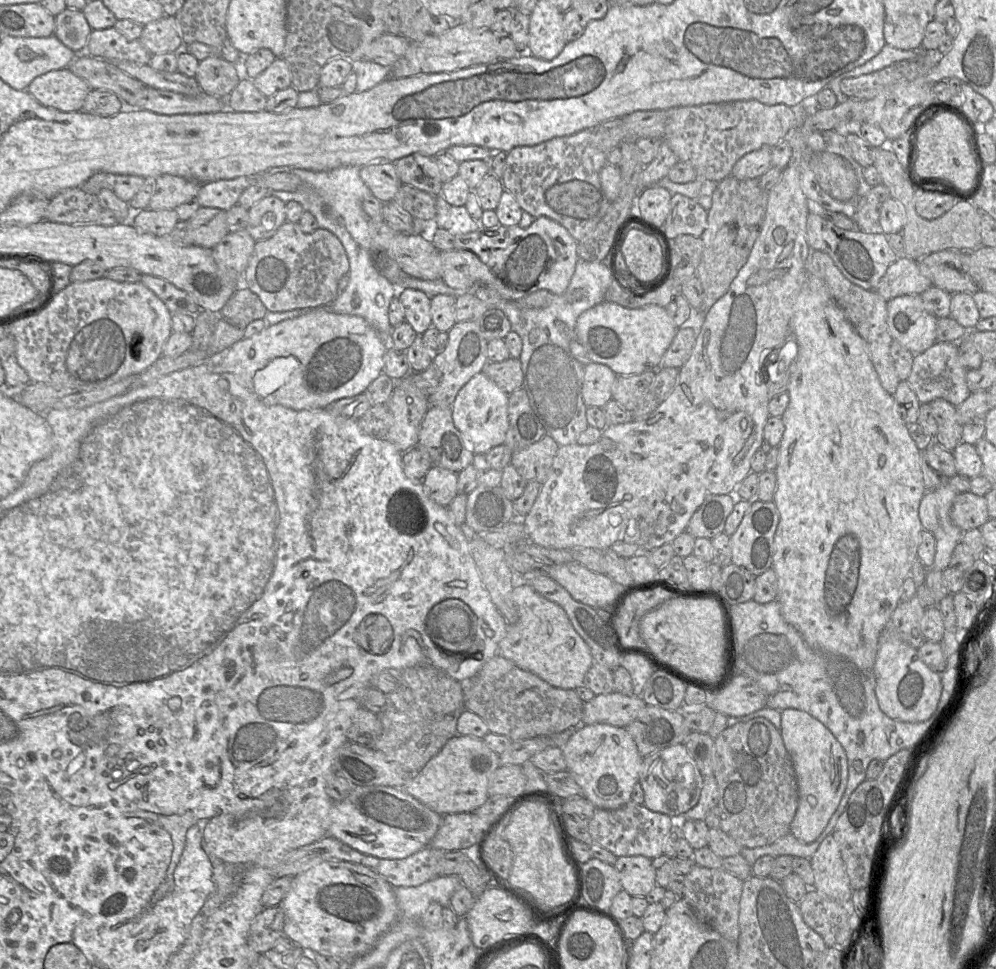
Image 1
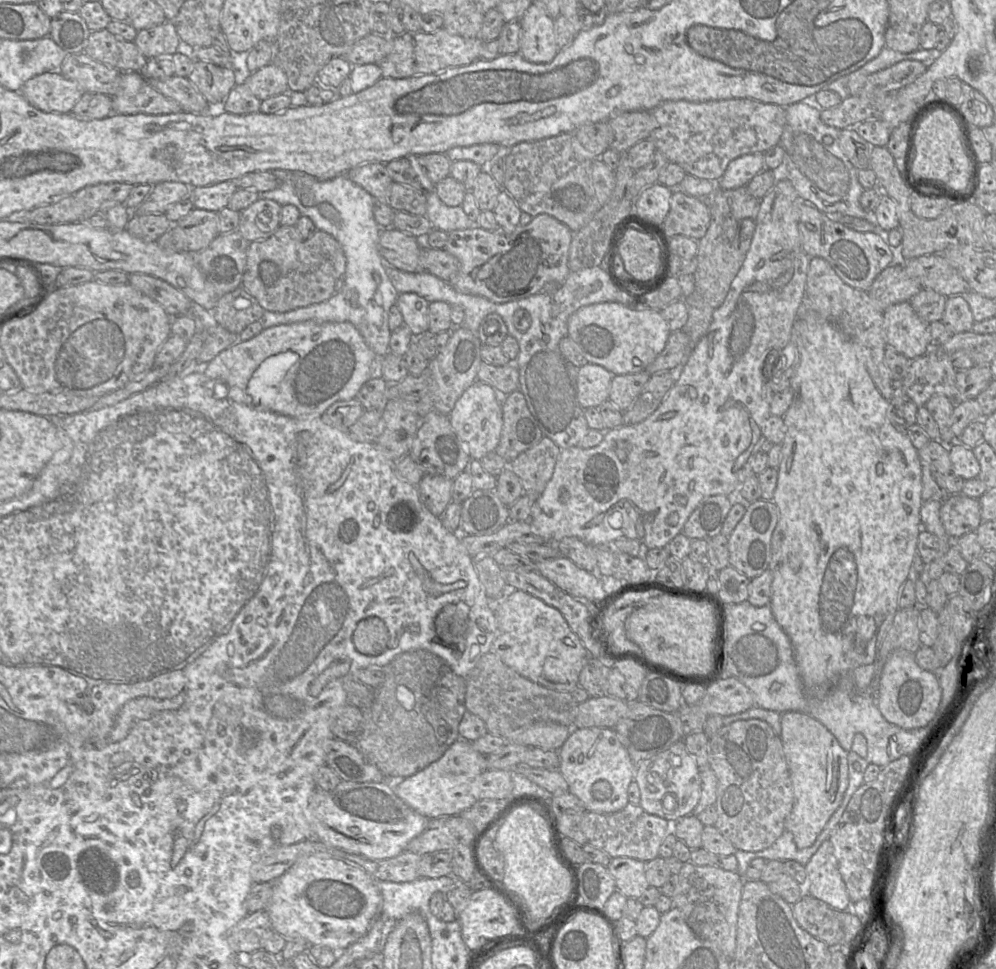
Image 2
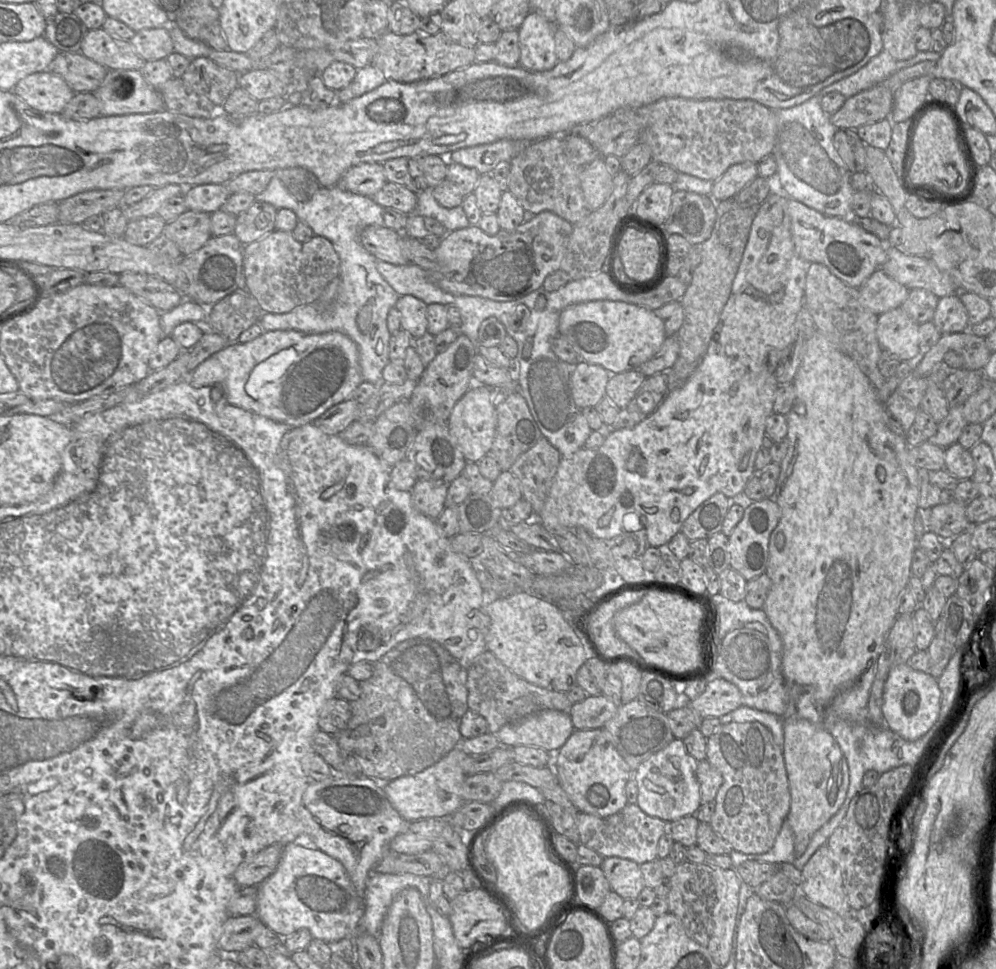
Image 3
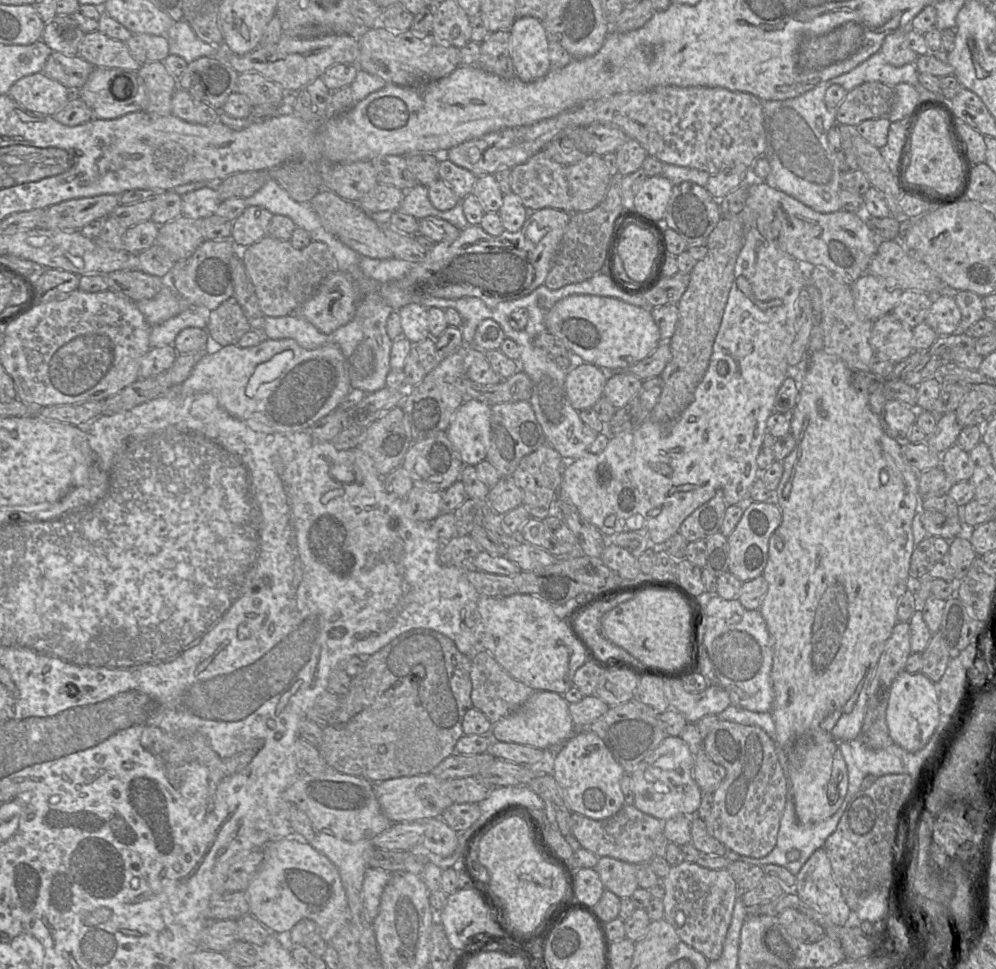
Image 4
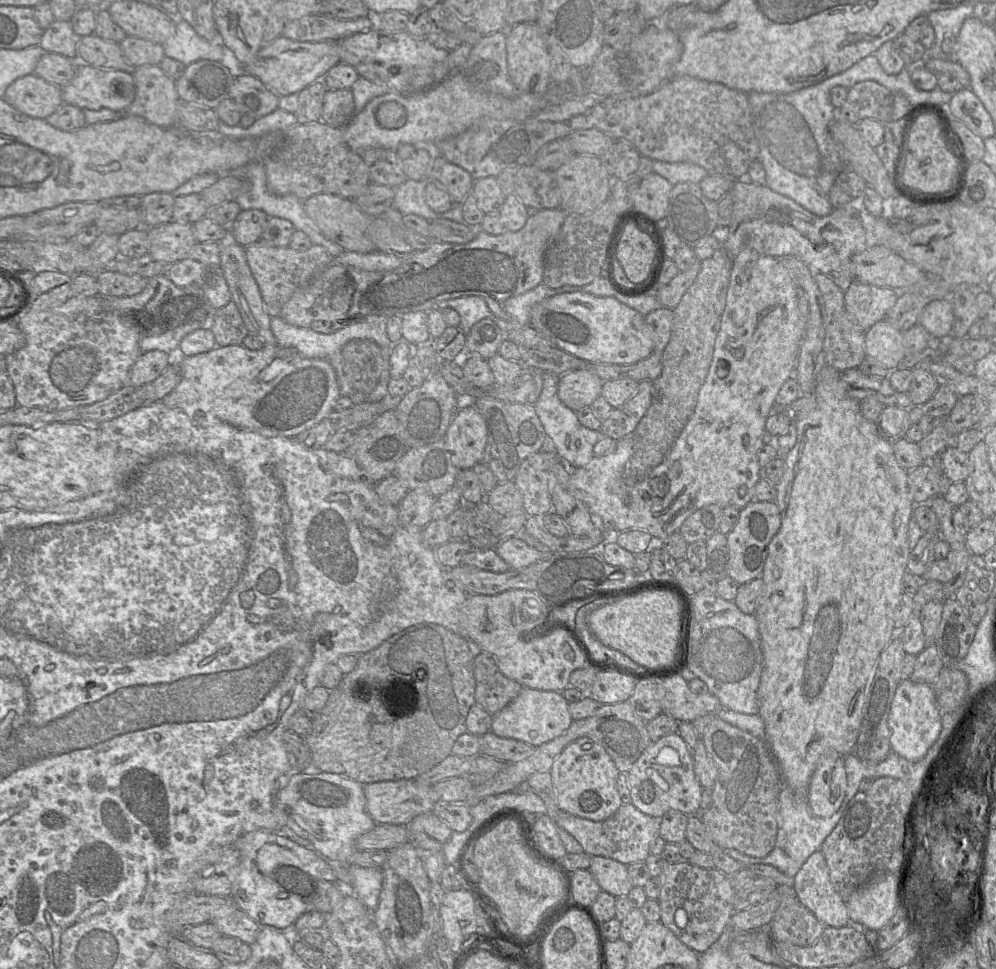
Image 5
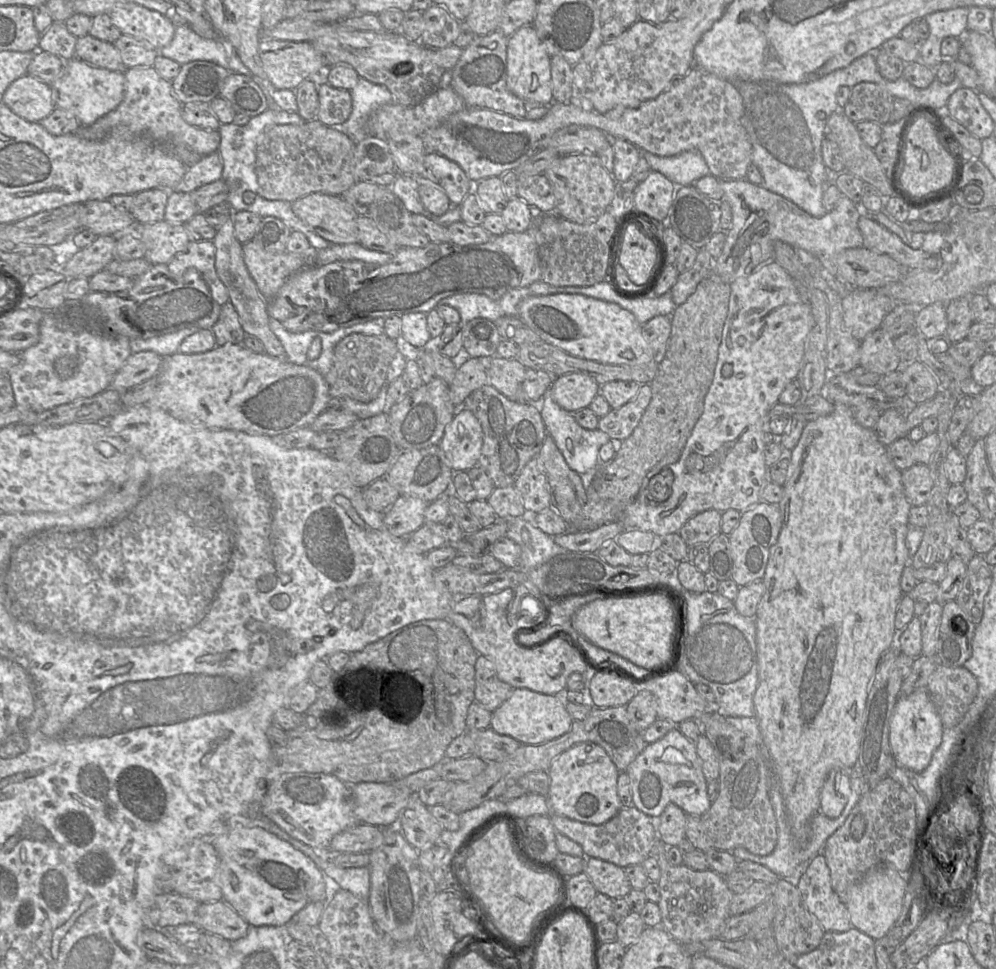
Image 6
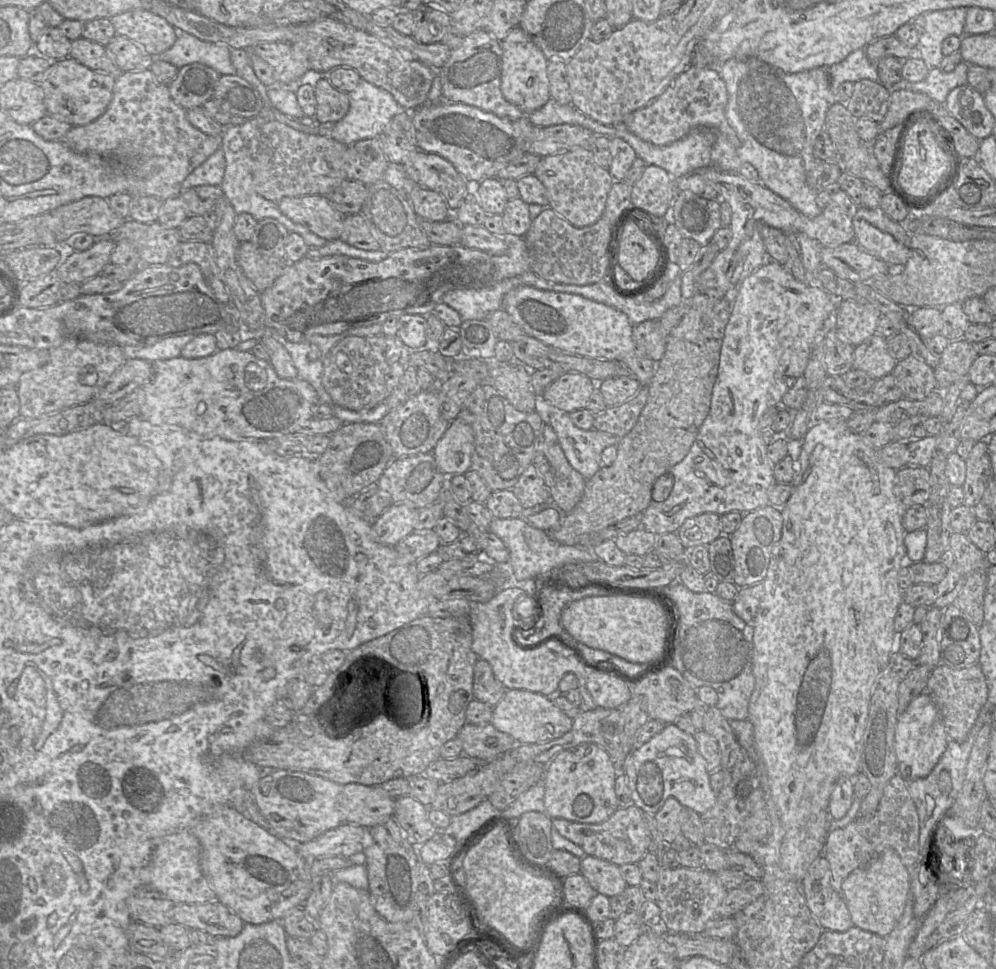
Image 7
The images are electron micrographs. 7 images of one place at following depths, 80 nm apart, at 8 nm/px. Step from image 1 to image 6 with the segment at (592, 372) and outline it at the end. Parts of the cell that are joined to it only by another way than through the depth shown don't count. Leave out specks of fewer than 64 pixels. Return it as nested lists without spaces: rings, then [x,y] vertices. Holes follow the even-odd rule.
[[[580,373],[556,377],[550,387],[555,403],[570,413],[588,408],[599,392],[600,385],[592,377]]]

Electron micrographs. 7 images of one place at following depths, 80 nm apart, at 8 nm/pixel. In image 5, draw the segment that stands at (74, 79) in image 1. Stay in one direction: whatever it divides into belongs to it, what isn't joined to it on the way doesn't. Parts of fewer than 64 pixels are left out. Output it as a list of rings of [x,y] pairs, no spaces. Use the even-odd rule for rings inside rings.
[[[36,74],[18,78],[8,86],[3,99],[32,118],[45,119],[62,104],[62,89]]]

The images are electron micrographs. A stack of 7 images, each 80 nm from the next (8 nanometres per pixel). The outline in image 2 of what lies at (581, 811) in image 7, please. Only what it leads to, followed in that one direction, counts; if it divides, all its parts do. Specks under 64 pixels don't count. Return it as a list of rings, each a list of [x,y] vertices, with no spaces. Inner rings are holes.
[[[571,728],[558,751],[558,770],[568,784],[568,791],[578,797],[587,811],[614,813],[628,803],[628,787],[635,780],[636,766],[613,728]]]

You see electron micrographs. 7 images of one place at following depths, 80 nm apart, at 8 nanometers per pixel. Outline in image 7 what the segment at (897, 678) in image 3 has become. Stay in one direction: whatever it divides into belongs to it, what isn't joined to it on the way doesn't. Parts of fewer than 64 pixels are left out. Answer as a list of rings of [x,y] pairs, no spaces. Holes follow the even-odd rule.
[[[926,691],[921,693],[897,719],[894,736],[897,774],[905,781],[927,777],[938,763],[949,741],[954,740],[947,735],[938,708]]]

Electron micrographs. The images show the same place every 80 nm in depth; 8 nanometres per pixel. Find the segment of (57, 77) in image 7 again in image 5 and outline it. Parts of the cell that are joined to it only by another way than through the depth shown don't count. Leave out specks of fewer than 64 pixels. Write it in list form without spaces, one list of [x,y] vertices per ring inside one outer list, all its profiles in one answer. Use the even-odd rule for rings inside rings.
[[[81,62],[72,80],[61,89],[63,104],[80,108],[88,125],[113,121],[122,117],[135,98],[135,85],[131,73],[117,69],[96,68]]]

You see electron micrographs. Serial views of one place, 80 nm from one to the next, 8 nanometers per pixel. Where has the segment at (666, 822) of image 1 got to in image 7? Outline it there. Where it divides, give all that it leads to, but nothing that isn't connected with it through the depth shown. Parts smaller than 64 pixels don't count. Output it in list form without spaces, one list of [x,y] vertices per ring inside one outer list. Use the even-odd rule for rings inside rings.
[[[634,804],[626,808],[619,807],[611,817],[599,824],[579,823],[556,818],[553,819],[553,828],[563,837],[581,847],[586,855],[609,861],[618,866],[638,863],[648,853],[650,843],[650,831],[643,819],[642,811]]]

